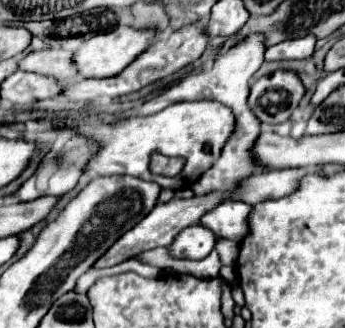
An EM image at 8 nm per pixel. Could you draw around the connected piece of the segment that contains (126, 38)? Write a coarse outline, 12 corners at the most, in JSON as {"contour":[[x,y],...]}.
{"contour":[[153,31],[97,32],[73,55],[83,79],[121,73]]}

